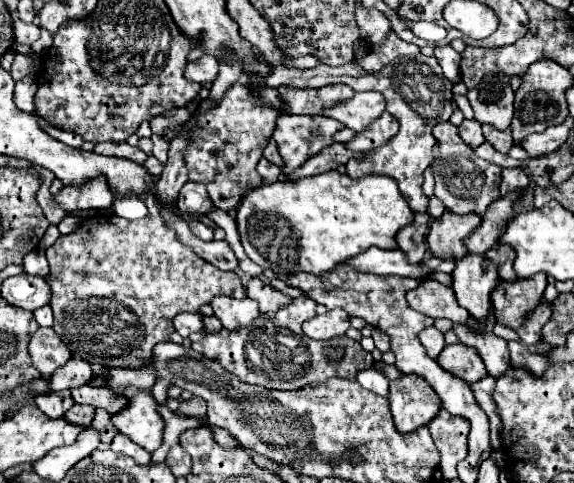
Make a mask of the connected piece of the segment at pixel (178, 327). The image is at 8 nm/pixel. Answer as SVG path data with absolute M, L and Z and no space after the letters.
M181 313L173 319L173 327L181 337L189 337L191 333L201 331L203 323L201 323L201 317L195 313Z

